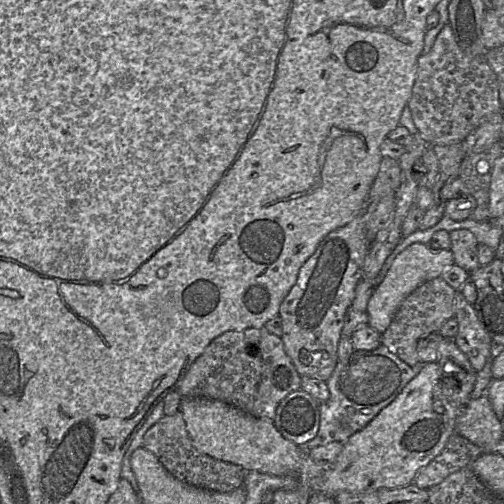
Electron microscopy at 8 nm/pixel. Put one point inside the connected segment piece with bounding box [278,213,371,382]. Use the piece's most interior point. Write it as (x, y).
(312, 314)

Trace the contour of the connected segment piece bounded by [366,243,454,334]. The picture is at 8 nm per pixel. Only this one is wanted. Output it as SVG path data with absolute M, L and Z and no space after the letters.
M413 243L397 255L383 280L376 285L366 313L368 325L383 334L392 322L402 301L421 284L441 277L454 264L453 253L449 249L432 249L427 244Z

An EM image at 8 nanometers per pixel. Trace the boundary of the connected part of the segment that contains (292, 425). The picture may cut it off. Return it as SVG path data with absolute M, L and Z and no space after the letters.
M301 389L291 392L277 406L273 424L286 440L297 446L306 444L318 432L319 405Z

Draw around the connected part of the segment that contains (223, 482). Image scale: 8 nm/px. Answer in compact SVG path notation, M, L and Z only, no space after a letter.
M181 412L163 416L144 435L143 447L153 453L176 479L189 485L220 493L231 492L243 485L245 471L241 466L216 460L200 453L192 444Z

